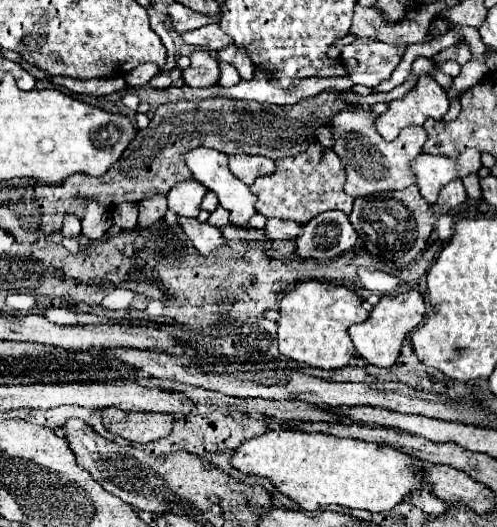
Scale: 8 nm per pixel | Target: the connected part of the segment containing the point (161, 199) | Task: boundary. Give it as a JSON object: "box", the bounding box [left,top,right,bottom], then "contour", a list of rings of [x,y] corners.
{"box":[139,195,167,227],"contour":[[[165,195],[147,197],[145,201],[139,203],[139,219],[141,219],[141,227],[153,225],[153,223],[155,223],[157,219],[161,219],[165,213],[167,213]]]}

